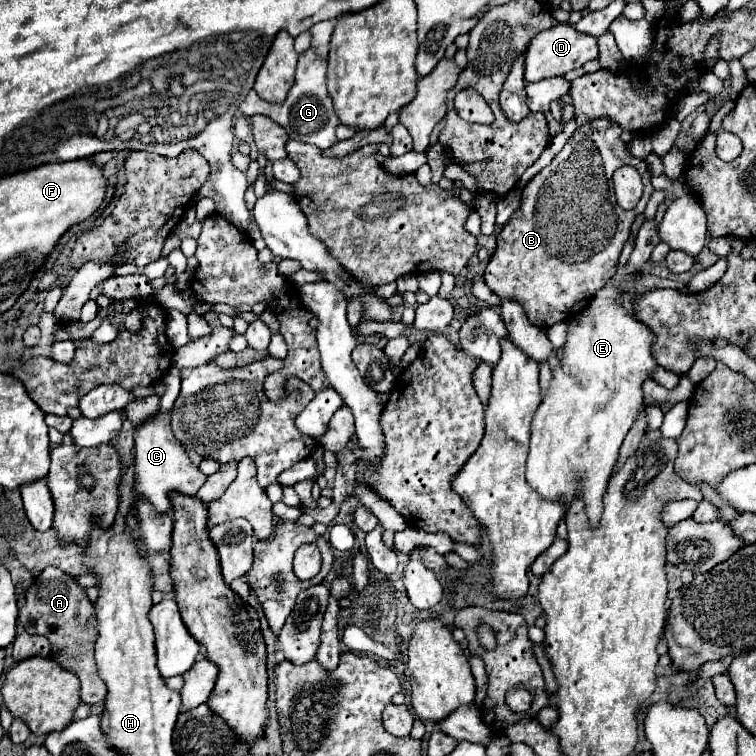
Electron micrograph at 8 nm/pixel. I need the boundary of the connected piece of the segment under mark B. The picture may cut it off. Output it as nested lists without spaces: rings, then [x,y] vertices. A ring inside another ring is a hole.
[[[596,119],[584,127],[578,127],[570,141],[564,145],[564,149],[552,159],[552,163],[528,181],[522,191],[520,207],[498,235],[496,251],[484,271],[486,285],[500,299],[516,299],[526,309],[528,321],[540,329],[572,319],[584,309],[584,305],[588,305],[588,301],[602,287],[602,283],[606,283],[616,273],[618,257],[624,241],[630,235],[630,227],[634,219],[646,209],[650,193],[654,191],[646,161],[634,159],[628,153],[626,145],[620,141],[620,133],[622,129],[608,119]],[[622,165],[638,169],[644,183],[644,195],[638,203],[638,209],[632,211],[622,209],[614,197],[612,175]]]

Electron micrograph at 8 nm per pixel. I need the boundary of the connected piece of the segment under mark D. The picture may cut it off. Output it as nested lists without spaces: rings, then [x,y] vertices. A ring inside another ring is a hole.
[[[560,23],[554,25],[542,33],[538,33],[532,41],[530,47],[526,51],[526,73],[524,79],[530,83],[534,81],[542,81],[548,77],[564,77],[568,71],[580,69],[584,63],[592,61],[598,57],[598,43],[594,37],[584,35],[580,31],[576,31],[570,23]]]

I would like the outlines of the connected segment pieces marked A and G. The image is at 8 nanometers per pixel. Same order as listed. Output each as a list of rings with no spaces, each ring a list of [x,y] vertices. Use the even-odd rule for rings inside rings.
[[[48,567],[40,577],[34,579],[26,593],[24,607],[20,609],[20,625],[32,635],[44,635],[50,641],[50,657],[64,669],[78,675],[82,683],[82,703],[98,705],[106,697],[106,683],[96,673],[94,643],[96,643],[96,621],[94,603],[86,597],[86,589],[80,587],[74,577],[62,573],[56,567]]]
[[[308,49],[300,53],[298,67],[296,67],[296,81],[288,93],[288,99],[284,103],[268,103],[262,97],[258,97],[256,91],[250,91],[244,103],[240,103],[240,113],[244,117],[252,117],[256,113],[266,115],[274,119],[280,127],[286,129],[290,139],[316,145],[318,149],[330,149],[336,143],[336,127],[338,127],[338,115],[334,111],[332,99],[326,93],[326,57],[318,55],[316,49]]]

